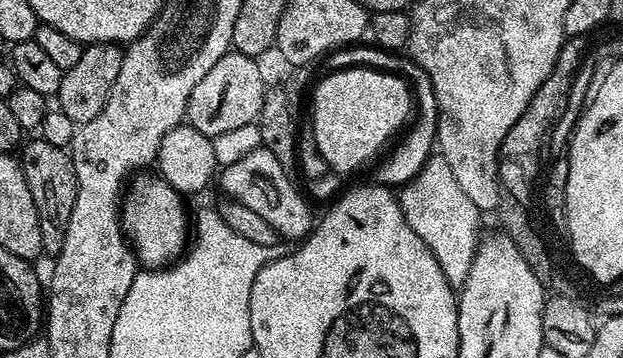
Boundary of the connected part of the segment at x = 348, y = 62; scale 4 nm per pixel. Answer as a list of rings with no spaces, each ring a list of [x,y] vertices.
[[[361,47],[334,49],[328,54],[327,61],[330,61],[333,64],[330,66],[333,67],[372,67],[382,71],[388,71],[404,77],[406,82],[411,83],[411,93],[415,98],[415,116],[412,118],[408,128],[404,130],[400,140],[380,158],[380,161],[382,160],[381,177],[379,177],[380,184],[386,187],[400,187],[407,184],[419,172],[423,167],[423,163],[427,163],[429,157],[434,156],[437,143],[435,87],[431,87],[431,79],[427,79],[427,71],[423,71],[423,67],[419,67],[408,56],[398,55],[396,52],[386,51],[380,47],[372,47],[373,49],[357,48]]]

